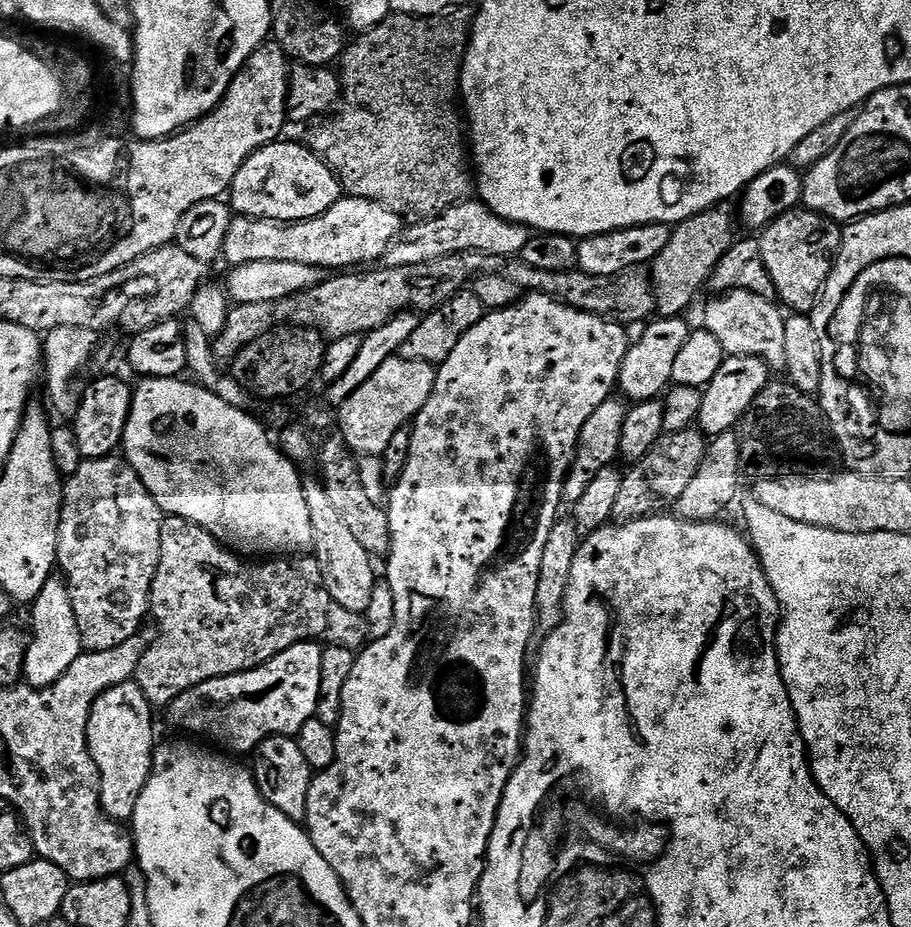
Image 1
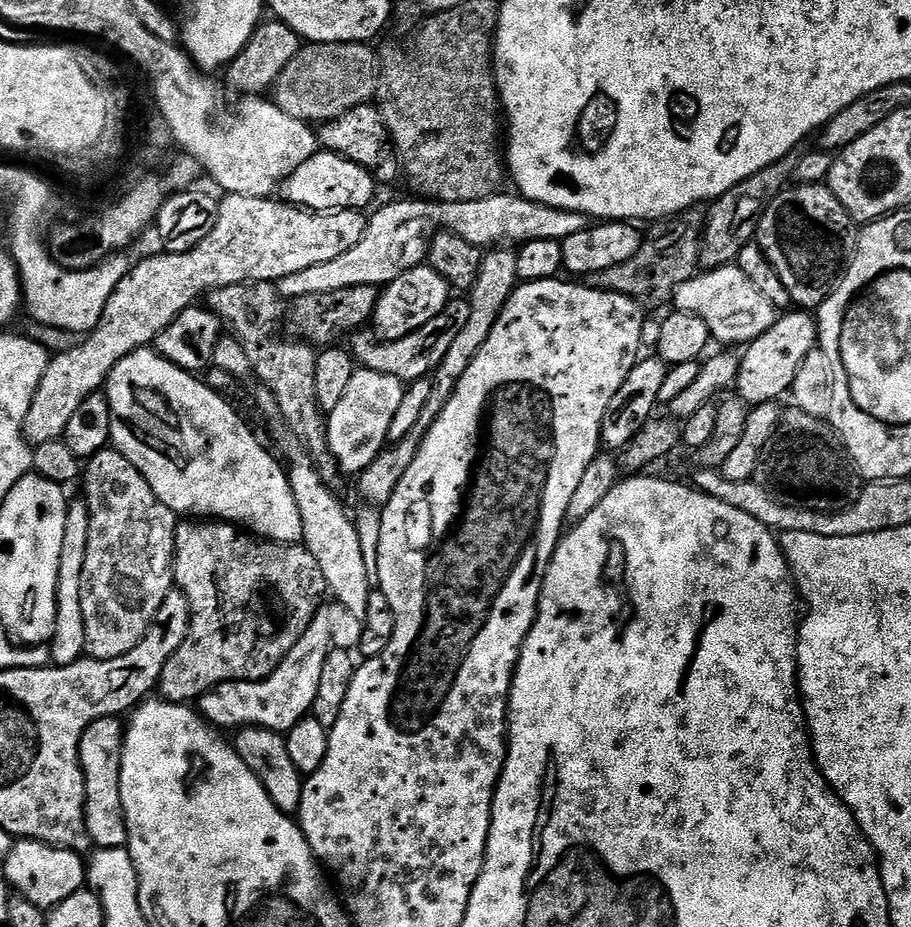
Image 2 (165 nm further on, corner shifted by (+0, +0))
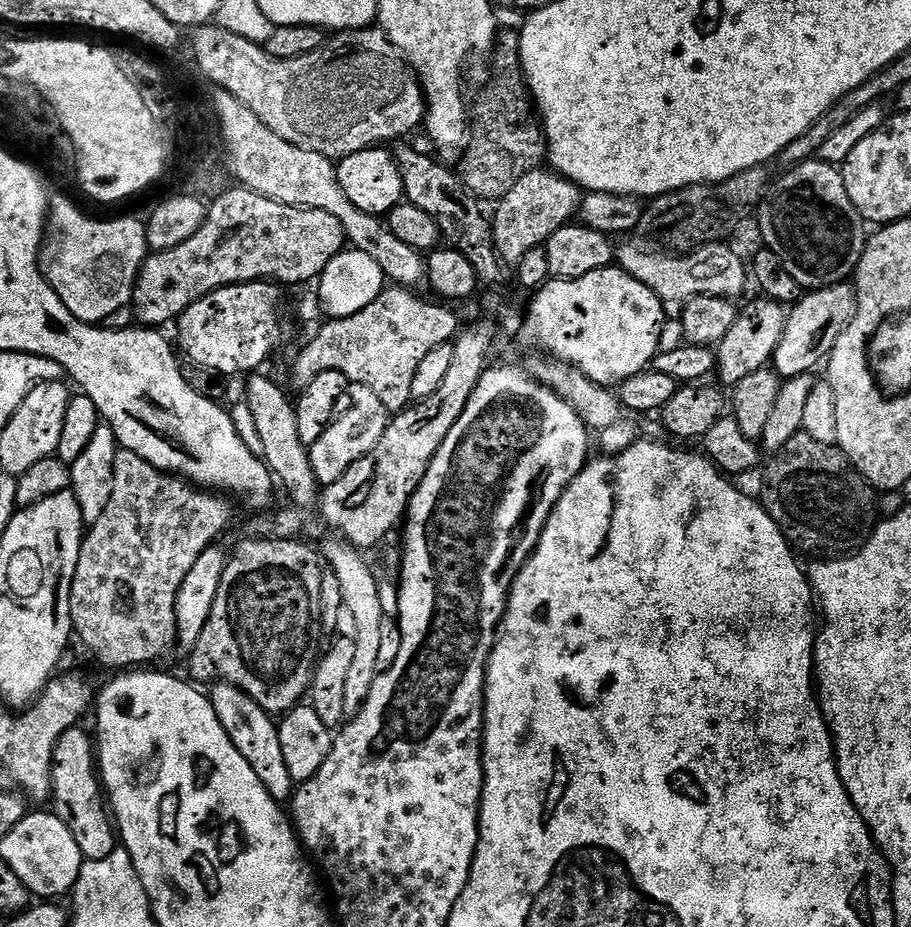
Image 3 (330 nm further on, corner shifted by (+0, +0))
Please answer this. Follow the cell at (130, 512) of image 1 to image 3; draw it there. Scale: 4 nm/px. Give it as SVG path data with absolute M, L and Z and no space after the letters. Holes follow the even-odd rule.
M117 451L114 458L114 490L110 494L110 502L106 505L106 510L98 522L94 522L87 529L84 541L80 544L80 553L78 554L78 566L74 574L72 583L72 593L70 594L70 614L72 615L72 626L75 639L84 643L84 648L100 664L105 664L112 670L132 670L137 666L152 666L159 656L164 656L171 650L172 644L177 643L176 634L176 599L178 590L190 574L190 566L198 562L198 558L205 550L213 547L216 540L228 528L228 508L211 491L201 490L169 473L161 472L150 462L138 458L138 454L133 452Z

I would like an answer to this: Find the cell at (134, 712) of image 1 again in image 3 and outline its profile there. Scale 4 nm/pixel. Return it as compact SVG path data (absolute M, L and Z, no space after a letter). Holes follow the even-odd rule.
M77 726L66 730L54 746L50 808L66 822L66 826L70 826L70 834L74 834L74 842L78 842L78 850L82 850L84 859L97 860L107 858L118 847L118 832L113 817L106 811L106 793L98 771L93 737L89 733L87 736L82 729Z

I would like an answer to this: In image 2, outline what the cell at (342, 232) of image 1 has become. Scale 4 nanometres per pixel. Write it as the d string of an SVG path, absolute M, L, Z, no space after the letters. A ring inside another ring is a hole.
M225 195L220 200L220 209L218 210L218 222L214 226L214 230L210 230L210 234L206 234L206 238L202 238L202 242L198 246L194 246L188 252L169 252L167 254L159 254L160 256L148 256L145 260L140 260L131 265L128 273L120 282L117 288L110 295L110 300L106 303L106 308L102 311L100 324L85 335L73 348L68 348L65 352L60 352L49 359L46 366L46 374L42 374L42 382L38 382L38 394L34 394L34 402L30 402L30 414L26 414L26 422L24 423L24 437L28 443L35 446L42 442L50 442L51 440L61 439L66 430L66 426L70 422L70 418L78 410L78 406L82 406L82 402L86 402L86 398L90 398L90 394L101 391L107 385L108 376L114 370L114 366L122 358L126 358L131 352L137 352L139 348L146 348L155 345L158 334L162 334L162 330L166 330L166 326L170 326L170 322L174 322L174 318L178 318L180 312L186 311L197 303L196 300L205 294L212 292L216 288L222 286L234 286L235 284L249 284L251 280L271 280L273 282L286 278L286 274L298 274L298 270L307 270L309 266L318 266L318 262L330 262L333 258L338 258L338 254L346 254L346 250L350 250L350 246L358 246L358 242L362 238L366 227L366 216L360 210L341 210L335 214L325 214L323 212L309 212L305 209L295 207L287 202L281 202L276 198L254 198L253 196L230 196Z

